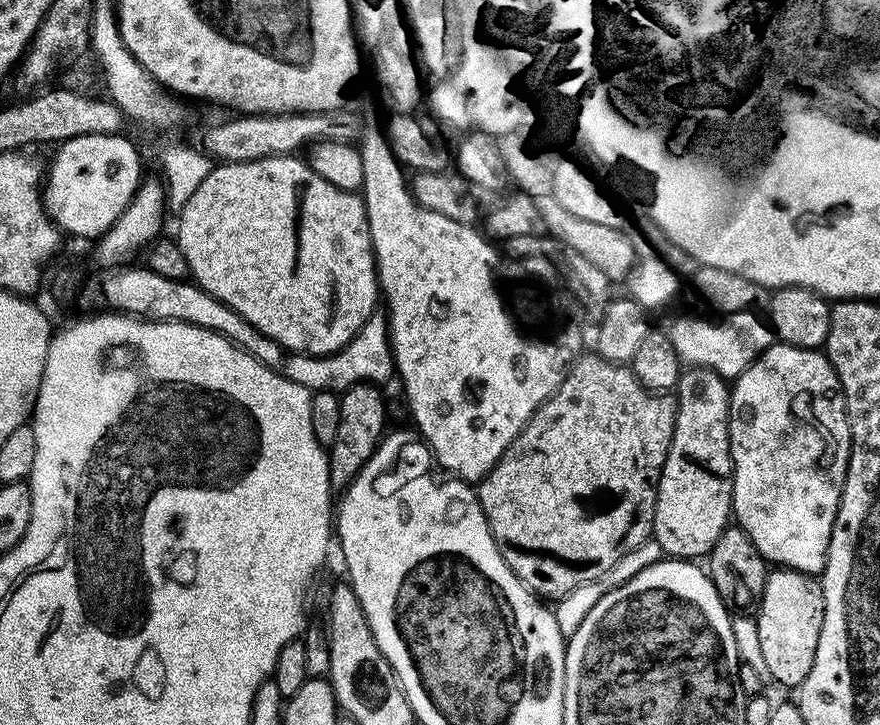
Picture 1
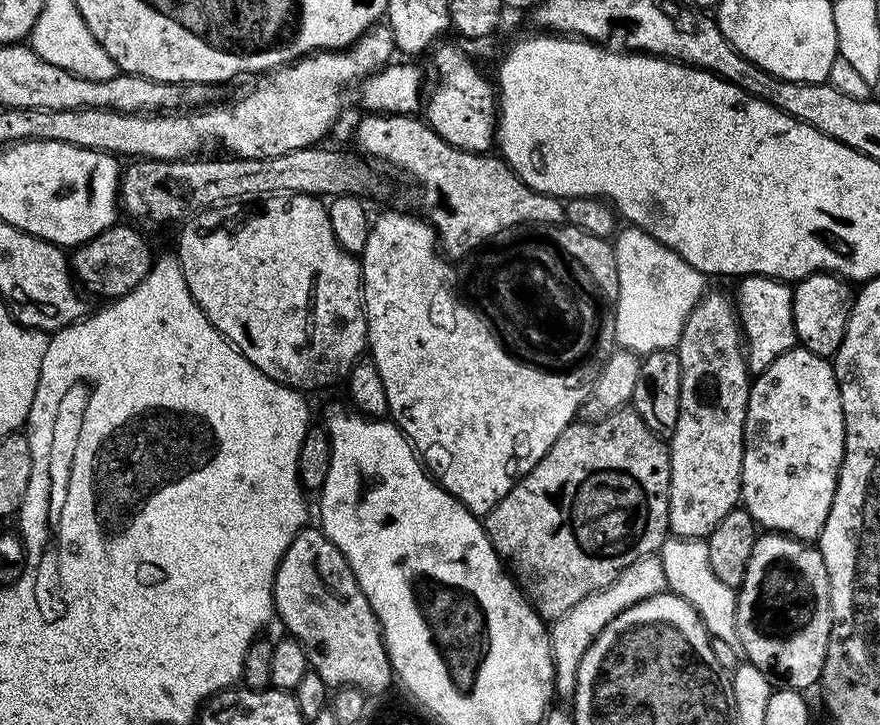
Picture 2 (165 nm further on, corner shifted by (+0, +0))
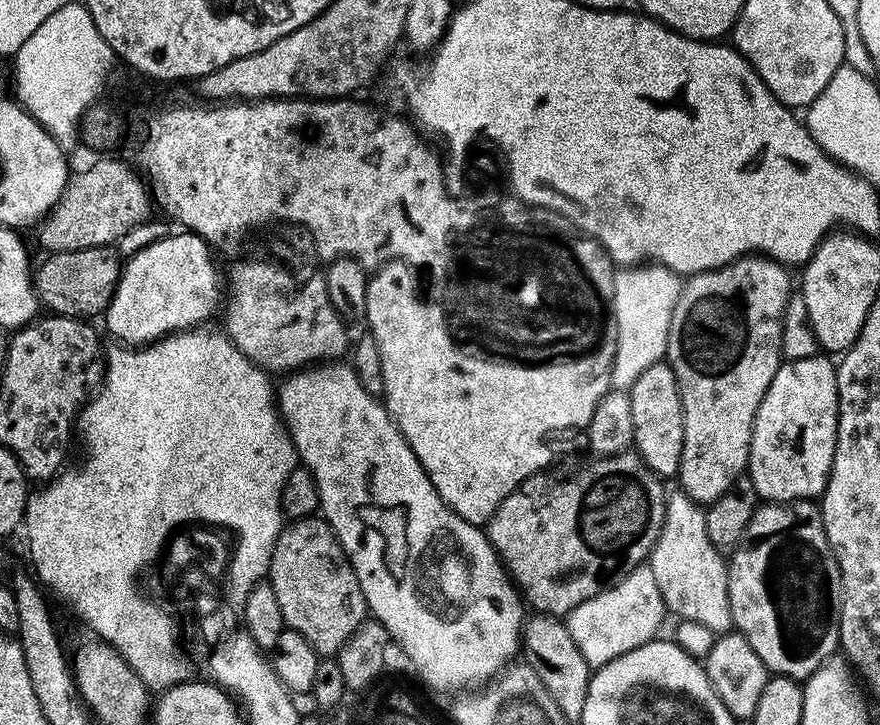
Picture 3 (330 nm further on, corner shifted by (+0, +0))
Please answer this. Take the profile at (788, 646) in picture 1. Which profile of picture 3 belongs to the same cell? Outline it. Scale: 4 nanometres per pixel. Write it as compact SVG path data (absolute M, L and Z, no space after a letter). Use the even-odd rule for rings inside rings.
M791 500L788 504L764 502L750 518L735 552L727 561L730 614L735 631L750 642L769 673L801 682L837 651L840 643L840 567L830 550L819 503Z

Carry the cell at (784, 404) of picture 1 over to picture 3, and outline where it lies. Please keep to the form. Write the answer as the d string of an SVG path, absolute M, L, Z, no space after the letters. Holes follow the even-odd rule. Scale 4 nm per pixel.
M817 354L801 360L781 363L774 374L774 382L766 390L758 406L752 427L752 441L746 475L754 482L754 490L761 501L788 504L791 500L815 501L824 495L828 475L834 462L834 446L838 430L838 386L836 364L829 357Z

